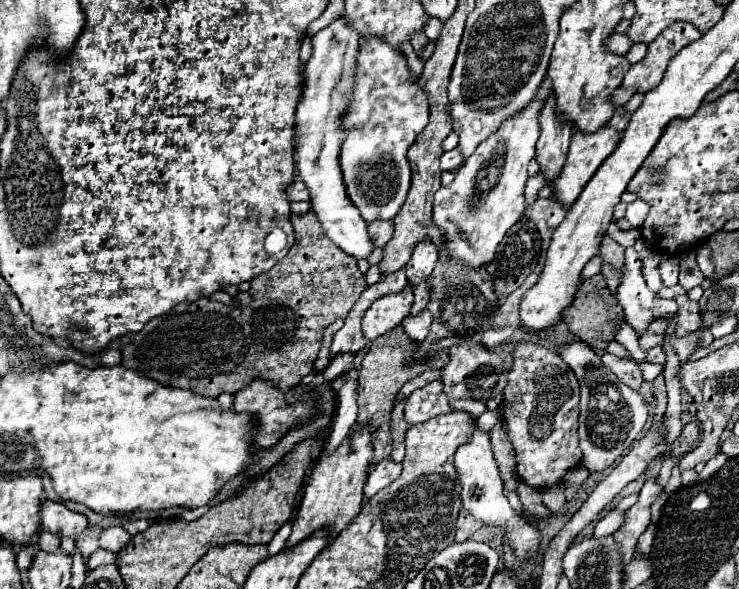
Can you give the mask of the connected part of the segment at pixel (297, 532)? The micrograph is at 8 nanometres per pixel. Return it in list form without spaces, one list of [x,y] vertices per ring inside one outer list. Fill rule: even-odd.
[[[358,424],[352,426],[350,436],[354,440],[344,440],[332,456],[322,456],[310,478],[304,486],[304,496],[298,508],[298,516],[294,520],[294,530],[290,538],[286,540],[286,548],[298,546],[298,542],[306,540],[308,536],[316,534],[318,530],[328,530],[328,544],[336,540],[336,536],[348,528],[348,524],[354,522],[354,518],[360,514],[362,508],[362,488],[364,480],[368,476],[368,462],[372,458],[372,444],[370,444],[370,432],[368,428],[358,428]]]

